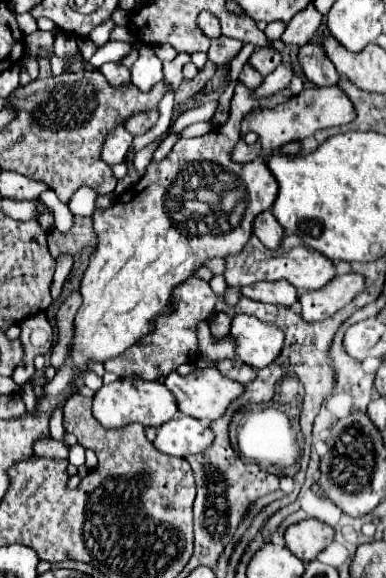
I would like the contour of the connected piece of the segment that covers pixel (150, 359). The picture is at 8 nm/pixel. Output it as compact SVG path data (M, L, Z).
M190 277L188 281L180 283L172 293L172 313L160 315L154 319L154 329L146 337L138 339L128 351L118 357L106 361L106 371L116 373L118 377L128 377L132 373L144 379L158 379L160 375L168 375L182 363L194 363L198 359L197 325L202 319L210 319L214 313L216 295L210 285L198 277Z

